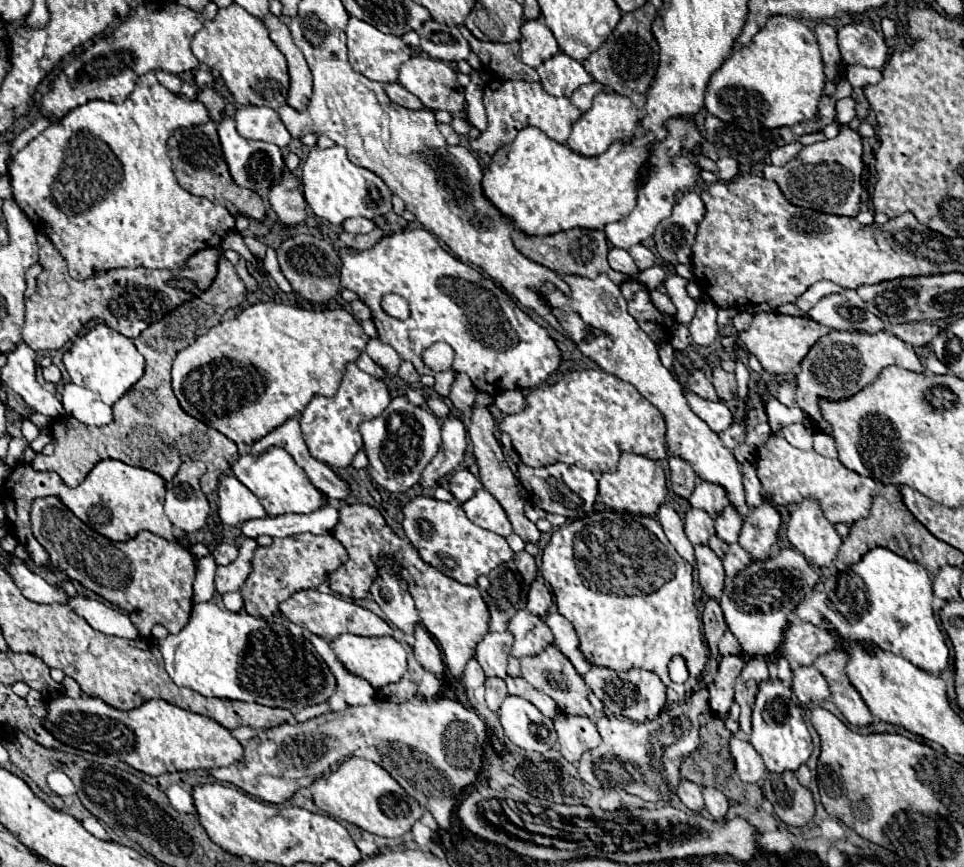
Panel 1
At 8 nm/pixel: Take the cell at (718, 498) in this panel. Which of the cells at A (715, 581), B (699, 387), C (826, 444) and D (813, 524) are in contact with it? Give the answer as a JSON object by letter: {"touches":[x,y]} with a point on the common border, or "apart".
{"A":"apart","B":"apart","C":"apart","D":"apart"}

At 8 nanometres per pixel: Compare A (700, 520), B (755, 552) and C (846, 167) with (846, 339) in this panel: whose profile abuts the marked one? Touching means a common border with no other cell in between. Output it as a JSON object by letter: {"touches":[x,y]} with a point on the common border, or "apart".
{"A":"apart","B":"apart","C":"apart"}

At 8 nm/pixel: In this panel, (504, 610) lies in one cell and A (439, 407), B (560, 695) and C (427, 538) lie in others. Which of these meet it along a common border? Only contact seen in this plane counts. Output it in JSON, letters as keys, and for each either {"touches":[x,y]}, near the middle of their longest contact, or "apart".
{"A":"apart","B":"apart","C":{"touches":[495,568]}}

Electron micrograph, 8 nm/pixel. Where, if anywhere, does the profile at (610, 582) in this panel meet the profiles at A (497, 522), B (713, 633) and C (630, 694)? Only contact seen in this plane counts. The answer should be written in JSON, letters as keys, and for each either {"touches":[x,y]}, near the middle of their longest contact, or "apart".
{"A":"apart","B":{"touches":[703,634]},"C":{"touches":[631,669]}}

